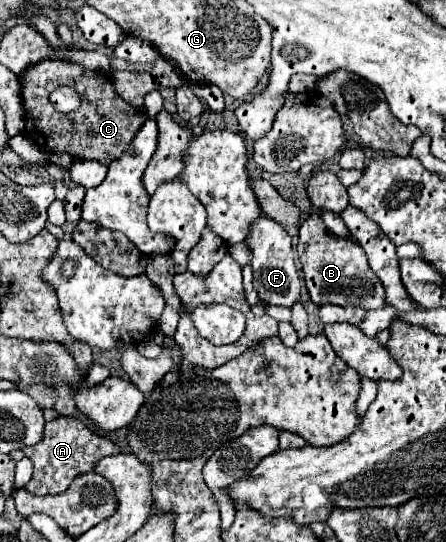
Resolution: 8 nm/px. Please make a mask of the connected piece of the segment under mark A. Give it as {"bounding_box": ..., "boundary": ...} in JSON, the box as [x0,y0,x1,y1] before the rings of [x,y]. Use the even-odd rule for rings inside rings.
{"bounding_box":[25,417,119,495],"boundary":[[[57,417],[55,421],[45,425],[45,437],[41,443],[25,447],[25,457],[33,461],[33,477],[25,483],[25,491],[33,495],[57,495],[59,491],[65,491],[73,479],[81,473],[93,471],[95,463],[101,457],[117,455],[119,447],[93,431],[89,431],[83,423],[77,423],[75,417]]]}

